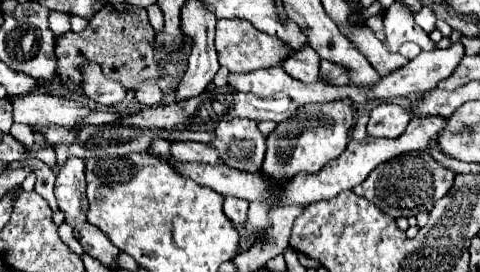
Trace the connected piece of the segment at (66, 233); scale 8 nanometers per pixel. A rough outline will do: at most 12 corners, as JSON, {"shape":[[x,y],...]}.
{"shape":[[69,224],[59,226],[61,240],[77,254],[83,254],[83,248],[73,236]]}

